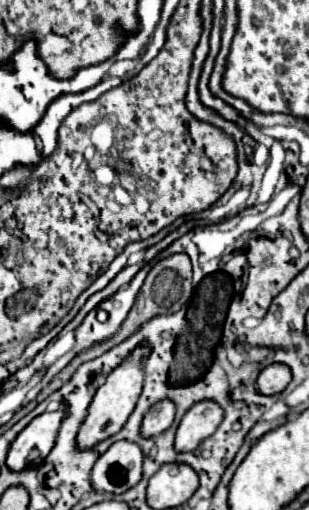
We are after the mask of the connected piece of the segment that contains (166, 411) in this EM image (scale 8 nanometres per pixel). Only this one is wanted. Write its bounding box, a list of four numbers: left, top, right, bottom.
[141,401,175,439]

